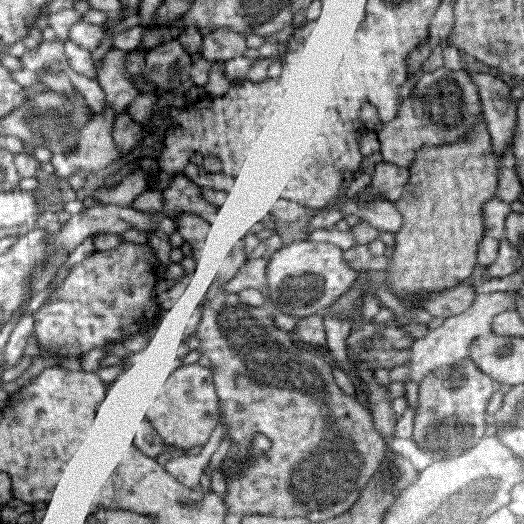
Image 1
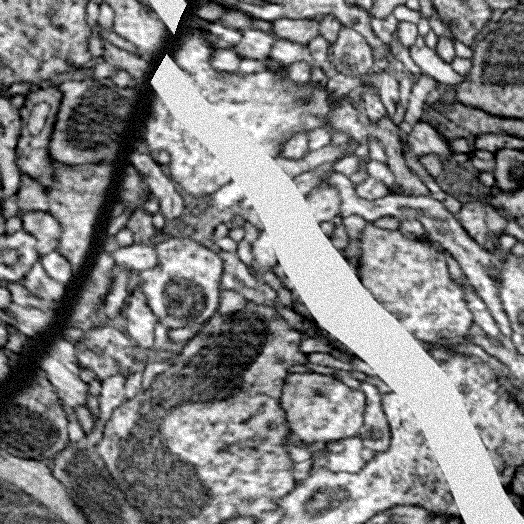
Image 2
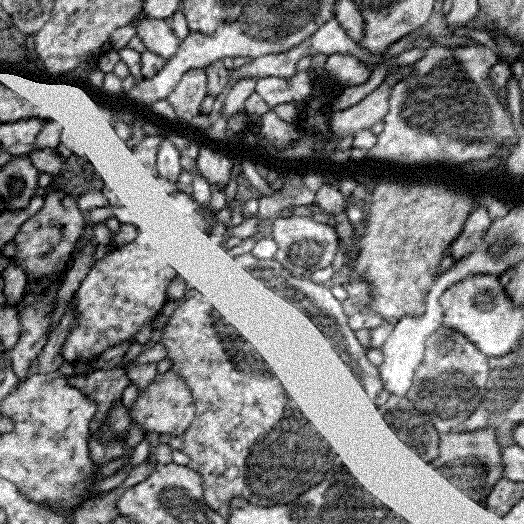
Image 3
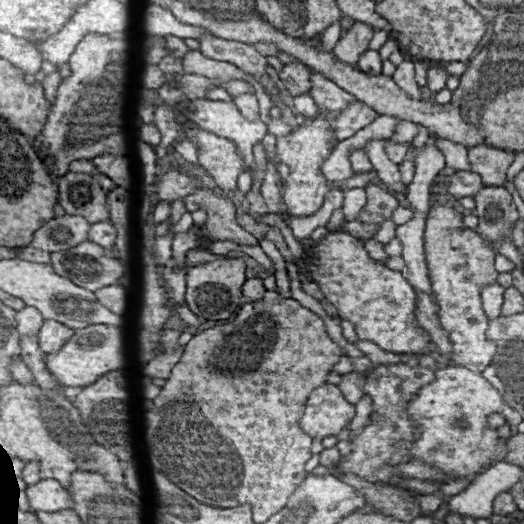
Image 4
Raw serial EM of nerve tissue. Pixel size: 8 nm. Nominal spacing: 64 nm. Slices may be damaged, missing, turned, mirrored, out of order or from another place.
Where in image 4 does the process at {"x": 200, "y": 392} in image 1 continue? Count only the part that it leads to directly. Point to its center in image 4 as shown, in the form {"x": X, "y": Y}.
{"x": 326, "y": 414}

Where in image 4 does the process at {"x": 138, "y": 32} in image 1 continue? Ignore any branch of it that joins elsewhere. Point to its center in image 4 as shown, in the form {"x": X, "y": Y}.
{"x": 370, "y": 63}

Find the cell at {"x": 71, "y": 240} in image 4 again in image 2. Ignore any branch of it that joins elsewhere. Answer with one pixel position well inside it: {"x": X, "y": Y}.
{"x": 12, "y": 255}

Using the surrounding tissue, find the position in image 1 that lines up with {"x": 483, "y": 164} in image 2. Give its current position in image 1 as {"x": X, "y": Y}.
{"x": 28, "y": 171}

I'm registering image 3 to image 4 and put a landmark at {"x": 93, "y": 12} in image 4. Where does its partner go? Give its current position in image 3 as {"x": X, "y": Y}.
{"x": 475, "y": 7}

